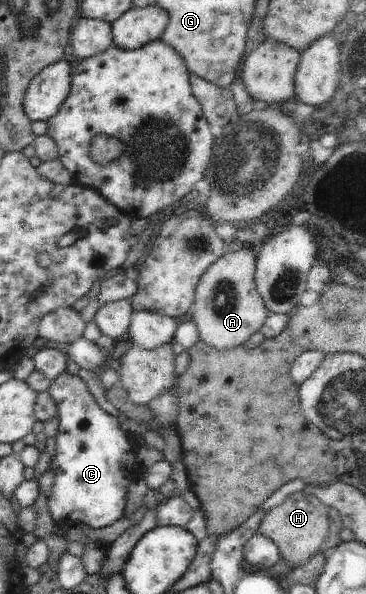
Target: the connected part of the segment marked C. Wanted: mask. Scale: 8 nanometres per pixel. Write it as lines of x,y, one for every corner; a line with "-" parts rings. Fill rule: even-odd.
64,371
48,392
56,401
59,417
56,456
49,467
55,469
55,484
47,501
50,514
56,525
68,520
90,529
106,528
122,518
128,486
145,474
145,468
138,463
118,418
96,403
81,377

